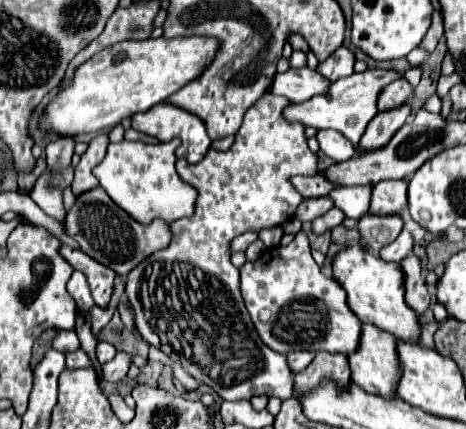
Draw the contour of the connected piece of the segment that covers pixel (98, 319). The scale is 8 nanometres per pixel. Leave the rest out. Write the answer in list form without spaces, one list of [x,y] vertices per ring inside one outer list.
[[[114,290],[114,294],[112,294],[112,302],[110,302],[110,306],[106,308],[106,310],[102,310],[102,308],[98,308],[98,306],[94,306],[92,310],[90,310],[90,314],[92,314],[92,334],[98,338],[100,336],[100,332],[102,332],[102,328],[110,322],[110,318],[112,318],[112,312],[118,308],[118,300],[120,300],[120,292],[118,290]]]

